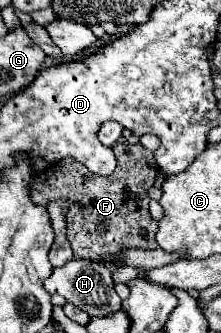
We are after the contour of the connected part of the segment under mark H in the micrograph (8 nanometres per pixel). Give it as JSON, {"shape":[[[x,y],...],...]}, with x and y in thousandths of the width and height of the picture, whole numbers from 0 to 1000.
{"shape":[[[317,781],[271,805],[244,805],[235,823],[199,841],[199,865],[226,883],[281,883],[317,913],[380,931],[398,949],[489,949],[525,931],[543,931],[543,889],[516,871],[507,817],[480,799],[452,799],[452,787],[416,781]]]}

